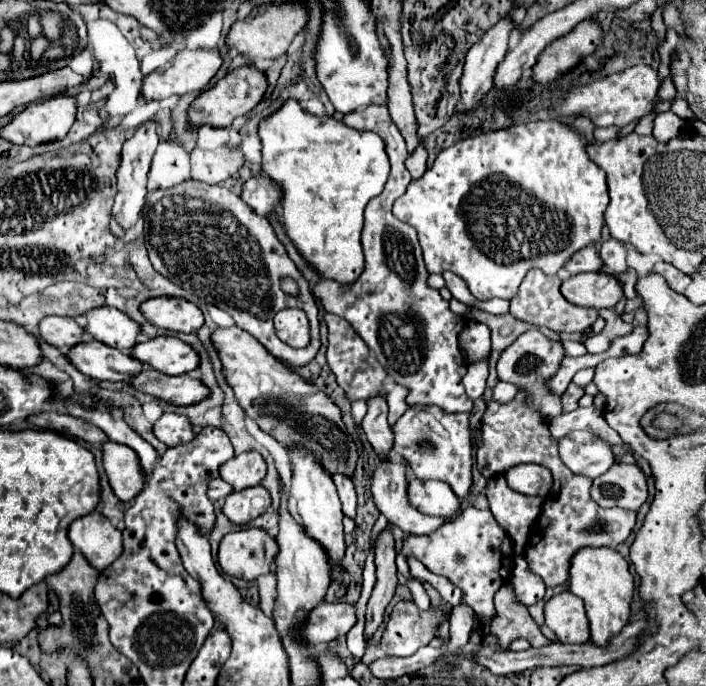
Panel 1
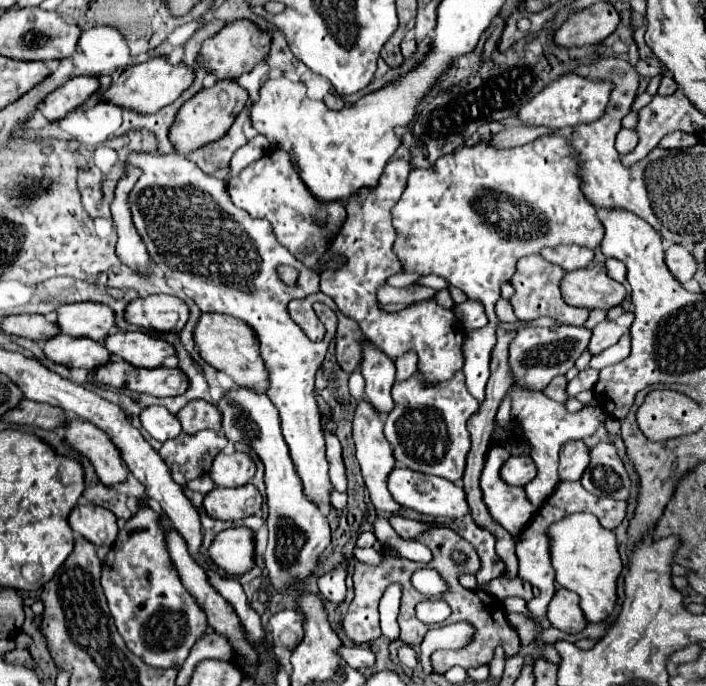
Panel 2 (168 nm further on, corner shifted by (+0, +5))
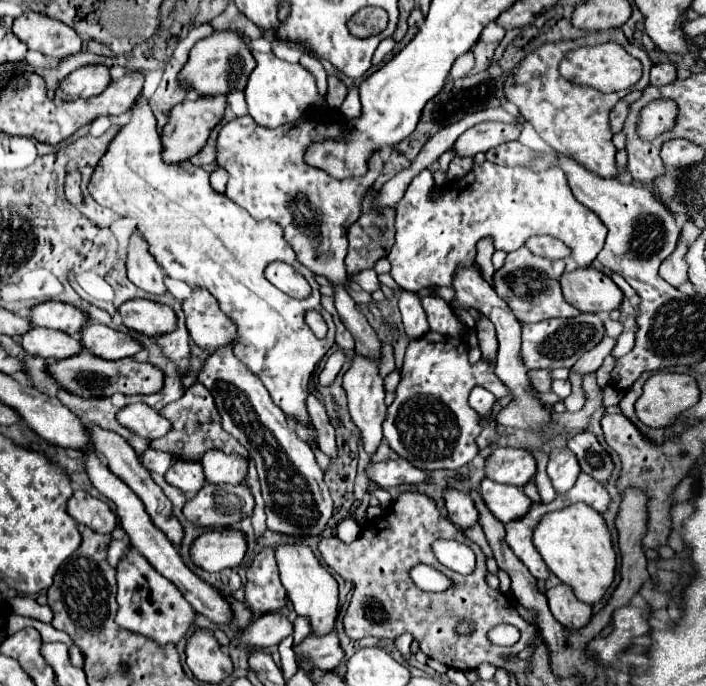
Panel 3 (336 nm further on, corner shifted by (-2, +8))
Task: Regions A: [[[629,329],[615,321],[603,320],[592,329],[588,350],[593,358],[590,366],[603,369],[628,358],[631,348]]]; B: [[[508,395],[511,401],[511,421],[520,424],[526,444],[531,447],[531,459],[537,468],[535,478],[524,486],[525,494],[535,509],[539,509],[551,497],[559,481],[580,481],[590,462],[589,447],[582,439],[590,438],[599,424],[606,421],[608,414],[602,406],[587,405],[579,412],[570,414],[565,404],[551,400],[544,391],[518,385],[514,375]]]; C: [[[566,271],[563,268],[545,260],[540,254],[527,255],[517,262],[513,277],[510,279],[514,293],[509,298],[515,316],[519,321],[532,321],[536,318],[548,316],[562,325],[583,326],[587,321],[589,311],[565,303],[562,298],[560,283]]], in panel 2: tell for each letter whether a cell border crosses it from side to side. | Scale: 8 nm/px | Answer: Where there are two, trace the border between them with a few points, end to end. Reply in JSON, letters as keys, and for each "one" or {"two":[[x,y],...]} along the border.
{"A":{"two":[[627,333],[611,346],[606,347],[593,356]]},"B":{"two":[[581,440],[570,439],[559,449],[557,477],[560,480]]},"C":"one"}

